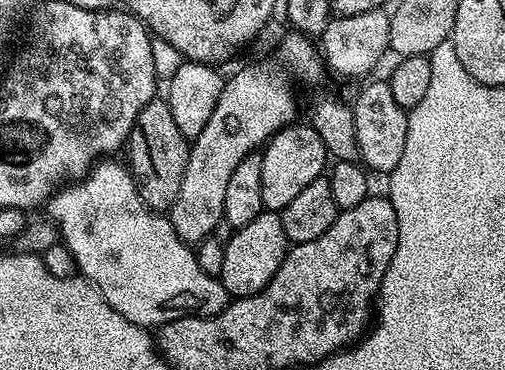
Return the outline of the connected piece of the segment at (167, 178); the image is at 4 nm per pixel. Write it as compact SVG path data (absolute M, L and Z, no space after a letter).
M155 98L140 110L134 120L134 128L130 131L128 141L128 167L138 186L140 198L146 207L165 213L176 202L176 194L180 194L180 182L184 182L184 170L188 166L191 141L176 126L172 119L172 110L165 99Z

